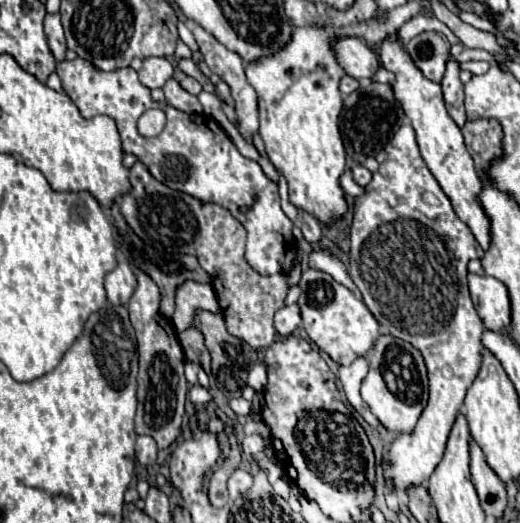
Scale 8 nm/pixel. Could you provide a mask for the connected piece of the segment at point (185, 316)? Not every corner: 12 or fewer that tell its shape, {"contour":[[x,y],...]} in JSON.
{"contour":[[184,282],[176,292],[176,330],[198,310],[220,312],[210,284]]}

